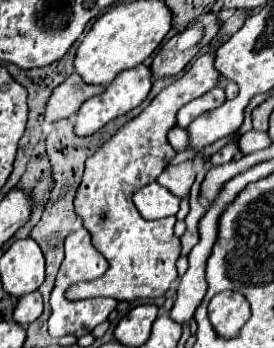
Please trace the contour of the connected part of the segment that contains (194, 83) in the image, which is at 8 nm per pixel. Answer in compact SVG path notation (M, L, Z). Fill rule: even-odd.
M201 54L185 76L163 88L139 116L123 124L91 158L87 158L85 174L75 194L75 214L81 216L93 246L105 254L109 270L93 286L71 286L67 290L69 300L93 296L111 296L117 300L159 298L177 280L175 262L181 256L181 240L173 236L177 219L170 216L145 220L131 198L139 188L155 182L175 156L167 134L177 126L179 108L215 88L219 78L221 74L215 70L215 54Z

